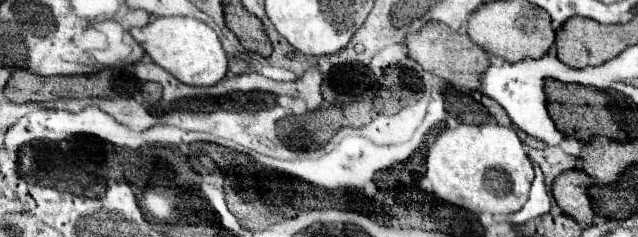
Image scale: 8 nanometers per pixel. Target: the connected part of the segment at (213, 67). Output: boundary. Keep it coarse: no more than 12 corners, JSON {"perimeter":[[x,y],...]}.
{"perimeter":[[191,17],[129,29],[185,85],[227,73],[217,33]]}

